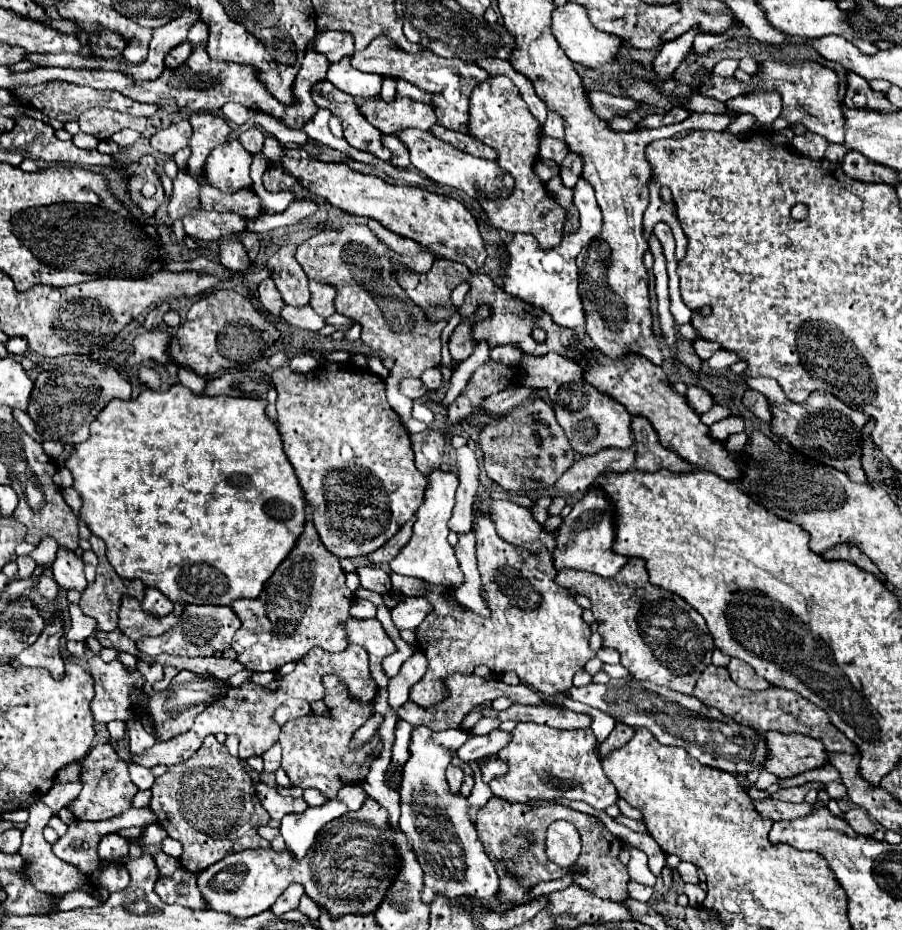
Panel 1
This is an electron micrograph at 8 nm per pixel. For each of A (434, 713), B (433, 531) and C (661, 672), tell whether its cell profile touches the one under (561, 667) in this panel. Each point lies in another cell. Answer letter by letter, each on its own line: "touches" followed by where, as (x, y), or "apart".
A: touches (445, 689)
B: touches (440, 585)
C: touches (558, 583)

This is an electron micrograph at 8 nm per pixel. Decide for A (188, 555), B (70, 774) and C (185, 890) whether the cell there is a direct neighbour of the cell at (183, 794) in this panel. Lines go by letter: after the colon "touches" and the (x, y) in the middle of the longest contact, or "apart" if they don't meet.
A: apart
B: apart
C: touches (188, 871)

